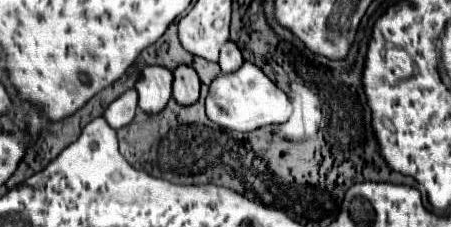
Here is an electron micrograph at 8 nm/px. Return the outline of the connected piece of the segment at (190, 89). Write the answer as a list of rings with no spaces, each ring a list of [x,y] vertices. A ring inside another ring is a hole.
[[[181,65],[173,71],[173,99],[185,107],[199,99],[199,81],[193,69],[185,69]]]

